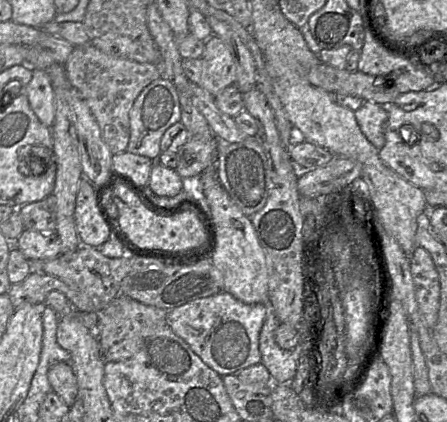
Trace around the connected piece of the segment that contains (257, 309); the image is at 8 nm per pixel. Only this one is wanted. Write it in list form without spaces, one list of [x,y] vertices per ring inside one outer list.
[[[221,291],[167,312],[167,325],[200,359],[221,377],[261,362],[259,334],[269,312],[268,303],[246,304]]]

